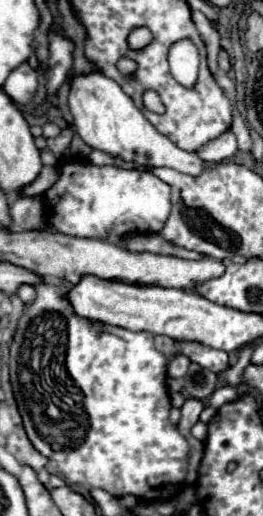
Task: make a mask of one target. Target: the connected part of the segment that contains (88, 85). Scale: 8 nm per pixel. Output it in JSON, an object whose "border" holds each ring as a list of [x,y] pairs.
{"border":[[[91,72],[87,76],[73,78],[69,110],[73,114],[75,132],[81,136],[85,144],[89,144],[95,150],[147,168],[165,166],[189,176],[199,176],[203,172],[203,160],[199,160],[195,152],[179,150],[169,138],[159,134],[135,108],[133,100],[121,90],[121,86],[103,74]]]}

